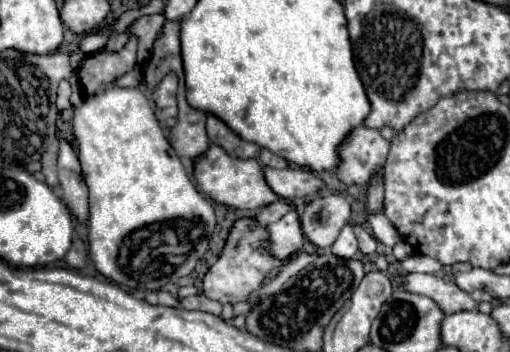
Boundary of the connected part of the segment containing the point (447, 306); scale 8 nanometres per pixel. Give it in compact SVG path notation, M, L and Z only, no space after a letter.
M406 274L408 292L422 294L432 298L444 314L454 314L462 310L476 310L478 304L472 300L470 294L462 292L454 282L448 282L434 274Z

